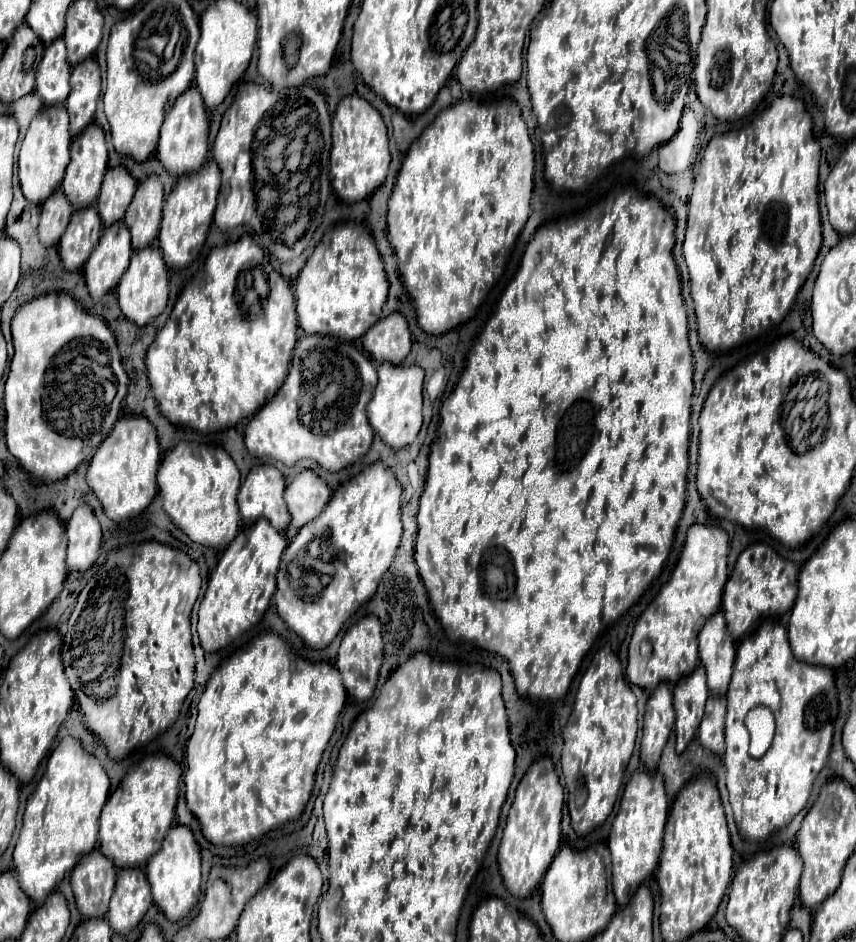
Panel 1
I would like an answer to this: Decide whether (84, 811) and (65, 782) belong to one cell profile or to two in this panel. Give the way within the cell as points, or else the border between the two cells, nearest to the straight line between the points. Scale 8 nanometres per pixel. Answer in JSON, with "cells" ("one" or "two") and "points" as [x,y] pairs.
{"cells":"one","points":[[65,810]]}

